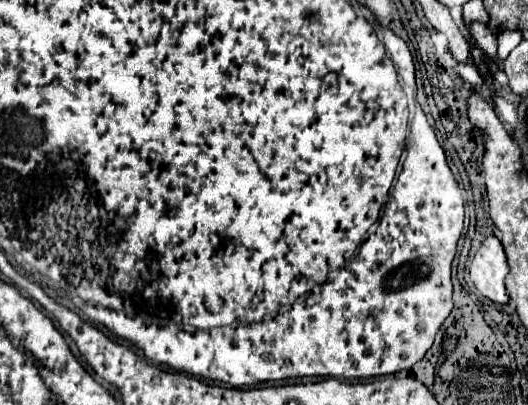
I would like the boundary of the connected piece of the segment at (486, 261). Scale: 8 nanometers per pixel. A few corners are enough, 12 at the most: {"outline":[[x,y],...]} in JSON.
{"outline":[[487,236],[471,260],[471,282],[507,304],[509,266],[499,238]]}

